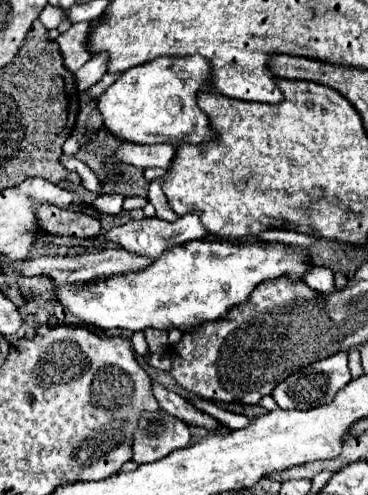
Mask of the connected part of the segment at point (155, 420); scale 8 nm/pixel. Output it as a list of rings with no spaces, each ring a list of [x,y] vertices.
[[[143,412],[133,434],[133,462],[147,464],[191,444],[189,424],[163,412]]]

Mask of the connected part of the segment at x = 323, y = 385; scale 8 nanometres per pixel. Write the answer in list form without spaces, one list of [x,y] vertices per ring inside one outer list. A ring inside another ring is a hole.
[[[337,352],[331,358],[319,360],[309,364],[307,368],[297,370],[295,374],[291,374],[289,378],[285,378],[275,390],[273,390],[273,400],[277,402],[279,408],[289,410],[289,408],[297,408],[297,410],[311,410],[311,408],[319,408],[323,404],[329,404],[335,394],[345,388],[351,382],[351,372],[347,366],[347,354],[345,352]]]

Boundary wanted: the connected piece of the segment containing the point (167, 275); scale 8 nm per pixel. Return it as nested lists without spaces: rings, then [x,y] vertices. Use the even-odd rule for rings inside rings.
[[[195,240],[181,246],[169,246],[153,264],[139,272],[113,274],[97,282],[61,284],[55,286],[55,292],[63,308],[81,322],[101,330],[125,328],[135,332],[149,326],[163,330],[175,326],[185,332],[205,320],[223,318],[231,306],[245,302],[263,280],[283,274],[297,280],[307,266],[309,260],[299,246],[285,246],[281,242],[237,246],[231,242]]]

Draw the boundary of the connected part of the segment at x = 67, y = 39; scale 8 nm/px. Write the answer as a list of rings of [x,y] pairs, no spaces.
[[[79,22],[79,24],[73,24],[65,34],[61,34],[57,38],[61,52],[87,52],[85,42],[87,42],[89,28],[91,28],[89,22]]]

